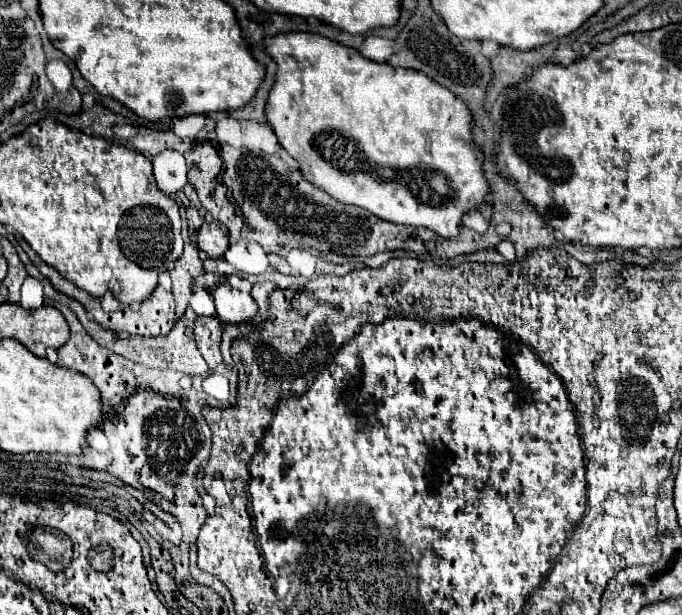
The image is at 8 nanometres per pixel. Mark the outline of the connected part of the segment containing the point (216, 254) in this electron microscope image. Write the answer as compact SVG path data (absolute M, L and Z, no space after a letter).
M205 222L197 232L197 248L207 252L209 258L221 258L229 248L229 232L221 222Z

